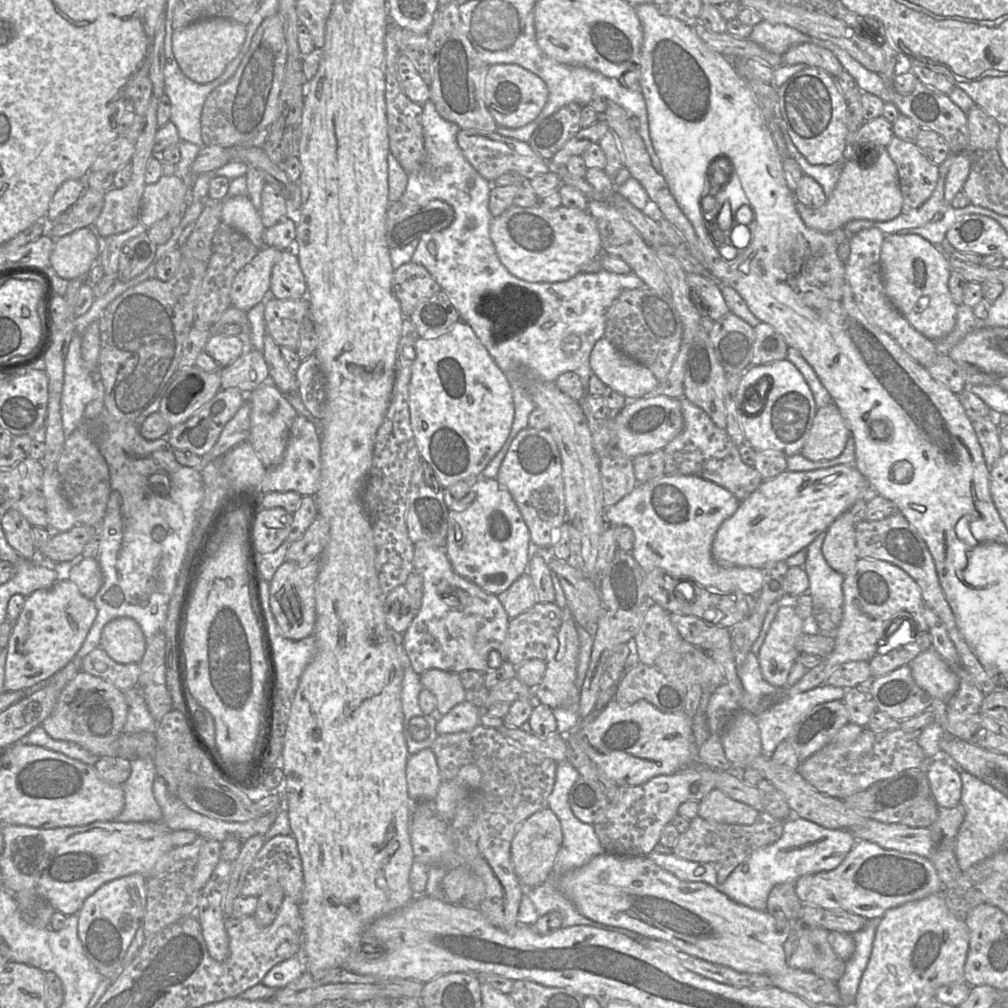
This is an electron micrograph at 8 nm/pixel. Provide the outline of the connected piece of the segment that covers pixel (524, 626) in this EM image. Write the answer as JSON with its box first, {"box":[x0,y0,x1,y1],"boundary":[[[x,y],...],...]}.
{"box":[504,602,563,667],"boundary":[[[538,602],[528,611],[511,619],[504,641],[506,661],[517,667],[526,660],[538,659],[544,662],[552,660],[559,649],[558,631],[562,621],[563,611],[554,602]]]}

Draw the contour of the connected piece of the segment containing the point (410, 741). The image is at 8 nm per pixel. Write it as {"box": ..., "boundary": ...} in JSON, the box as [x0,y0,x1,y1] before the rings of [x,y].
{"box":[403,714,438,756],"boundary":[[[425,714],[425,718],[412,717],[408,724],[404,725],[403,732],[409,756],[432,747],[438,737],[436,723],[432,714]]]}

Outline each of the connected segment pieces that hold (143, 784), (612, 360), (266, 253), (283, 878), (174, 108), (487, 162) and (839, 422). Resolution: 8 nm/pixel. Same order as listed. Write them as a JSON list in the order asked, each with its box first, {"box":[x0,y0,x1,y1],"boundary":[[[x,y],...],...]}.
[{"box":[116,758,163,822],"boundary":[[[137,758],[131,761],[131,774],[120,786],[124,790],[125,806],[116,822],[161,822],[163,813],[154,792],[157,777],[153,758]]]},{"box":[589,337,659,400],"boundary":[[[606,337],[595,343],[589,362],[595,376],[628,400],[651,394],[659,383],[650,370],[623,354]]]},{"box":[230,247,283,312],"boundary":[[[264,247],[236,275],[230,292],[232,307],[247,312],[270,295],[272,268],[283,250]]]},{"box":[240,834,303,900],"boundary":[[[291,834],[275,836],[265,842],[246,875],[240,896],[258,897],[274,883],[281,885],[284,896],[299,900],[303,889],[303,871],[297,842]]]},{"box":[164,36,220,147],"boundary":[[[165,36],[165,57],[164,66],[164,93],[168,96],[171,106],[170,122],[177,127],[179,137],[182,141],[204,147],[201,136],[201,113],[204,102],[208,95],[219,85],[220,77],[206,84],[200,84],[189,79],[180,69],[172,50],[172,36]]]},{"box":[457,129,553,184],"boundary":[[[461,129],[457,134],[457,143],[468,162],[484,179],[492,184],[507,171],[515,171],[524,178],[532,179],[553,169],[549,161],[536,153],[528,143],[507,138],[495,132]]]},{"box":[800,402,849,461],"boundary":[[[832,402],[817,410],[800,454],[811,461],[831,460],[844,451],[849,438],[849,428]]]}]

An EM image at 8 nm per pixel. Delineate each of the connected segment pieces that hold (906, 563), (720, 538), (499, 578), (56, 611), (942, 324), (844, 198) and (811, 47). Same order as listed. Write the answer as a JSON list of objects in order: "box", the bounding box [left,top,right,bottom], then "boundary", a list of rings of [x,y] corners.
[{"box":[855,512,996,695],"boundary":[[[898,512],[881,520],[868,521],[865,519],[857,523],[855,525],[855,538],[860,558],[887,561],[904,570],[915,580],[921,589],[925,605],[928,606],[944,623],[962,666],[971,675],[976,686],[978,686],[985,695],[992,693],[996,689],[996,684],[992,677],[985,672],[979,659],[969,648],[959,632],[955,615],[948,604],[939,583],[931,552],[917,530],[901,513]]]},{"box":[712,464,870,569],"boundary":[[[853,464],[830,468],[791,472],[763,480],[760,486],[742,500],[737,511],[718,528],[712,543],[712,555],[721,565],[764,569],[778,561],[785,561],[799,551],[806,550],[816,537],[826,532],[840,515],[850,510],[860,499],[870,497],[867,480]]]},{"box":[446,477,530,596],"boundary":[[[480,477],[475,484],[475,499],[463,511],[449,510],[446,551],[453,570],[486,593],[498,596],[526,573],[529,562],[530,533],[510,493],[497,479]]]},{"box":[5,579,96,691],"boundary":[[[69,579],[58,580],[28,595],[12,624],[6,646],[5,691],[30,688],[62,670],[81,648],[96,616],[93,600],[85,597]]]},{"box":[880,234,958,341],"boundary":[[[915,234],[885,235],[880,251],[880,268],[888,300],[914,329],[932,341],[953,330],[958,306],[948,289],[951,274],[948,256],[940,247]]]},{"box":[797,147,903,233],"boundary":[[[870,147],[867,154],[870,153],[874,154],[866,155],[866,161],[863,155],[858,154],[855,158],[843,162],[839,180],[822,206],[810,208],[797,202],[797,211],[807,227],[823,233],[831,233],[852,220],[883,222],[892,220],[902,213],[903,197],[895,163],[886,147]]]},{"box":[781,43,845,76],"boundary":[[[803,43],[793,46],[781,56],[783,65],[803,63],[808,67],[821,68],[832,76],[845,71],[833,52],[813,43]]]}]

